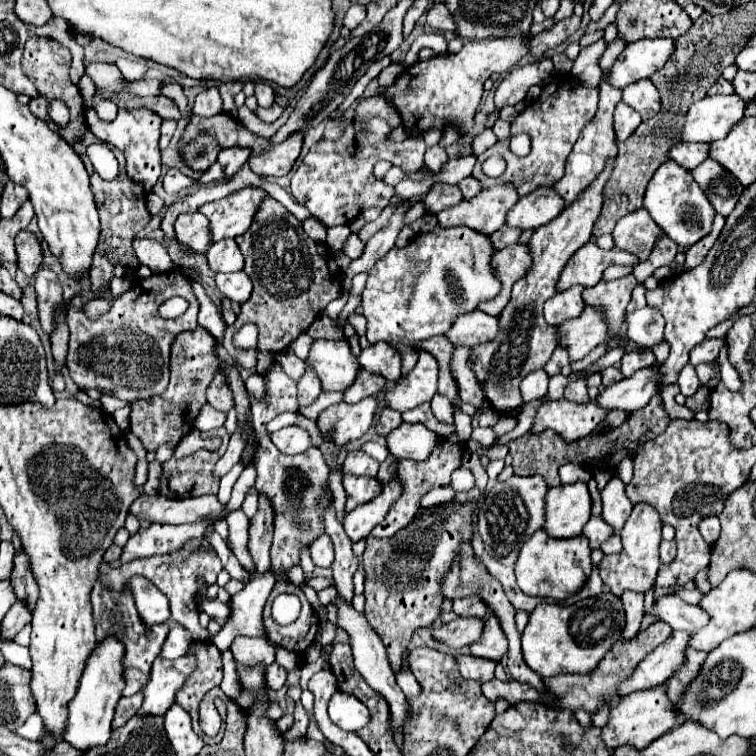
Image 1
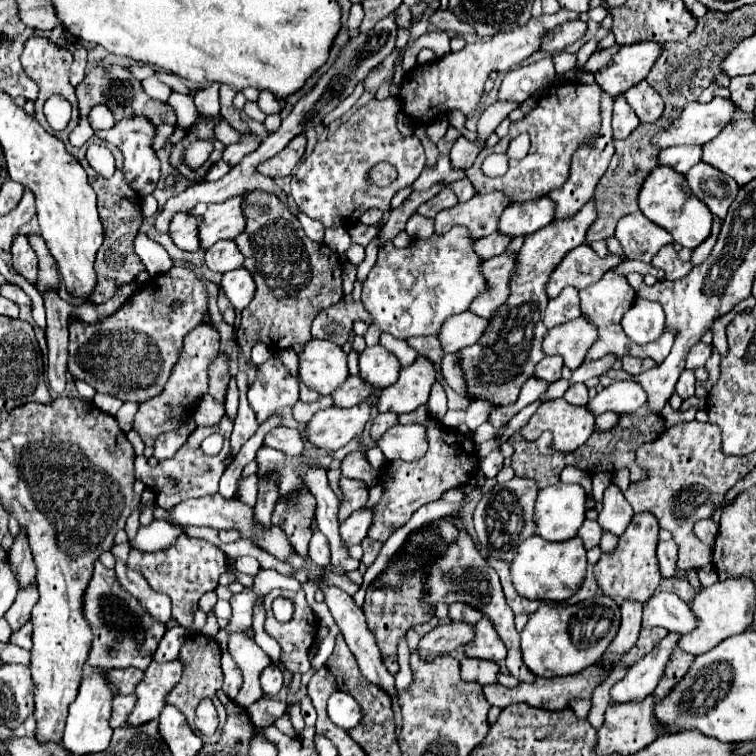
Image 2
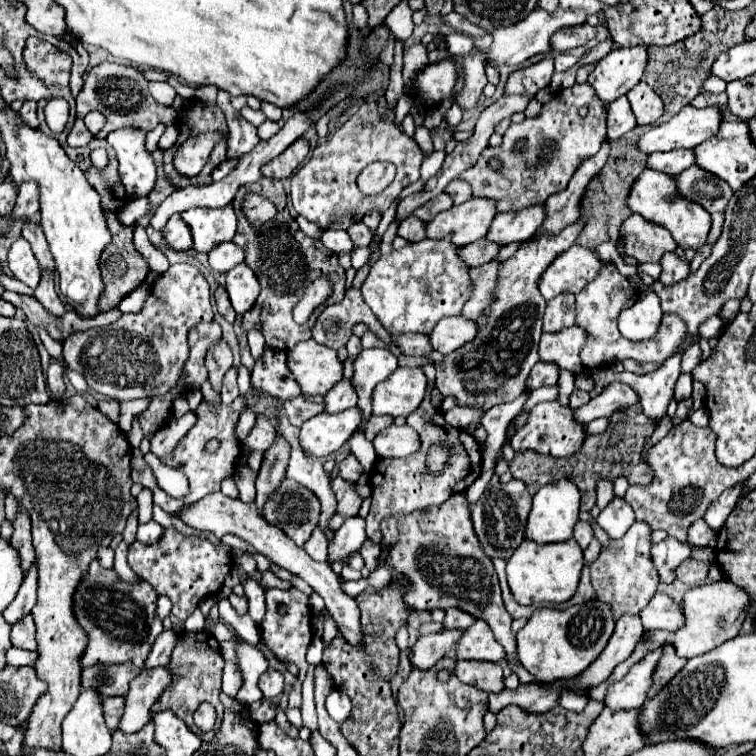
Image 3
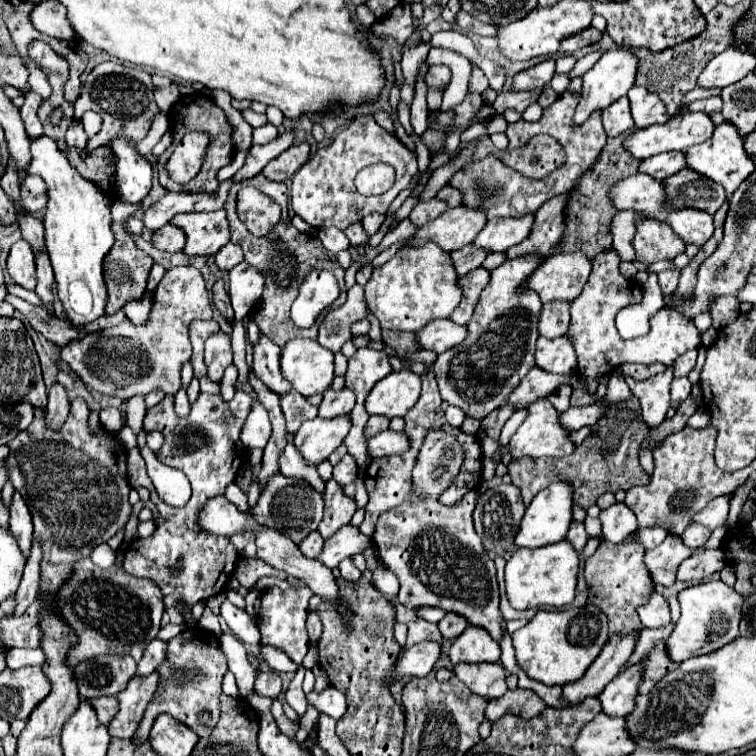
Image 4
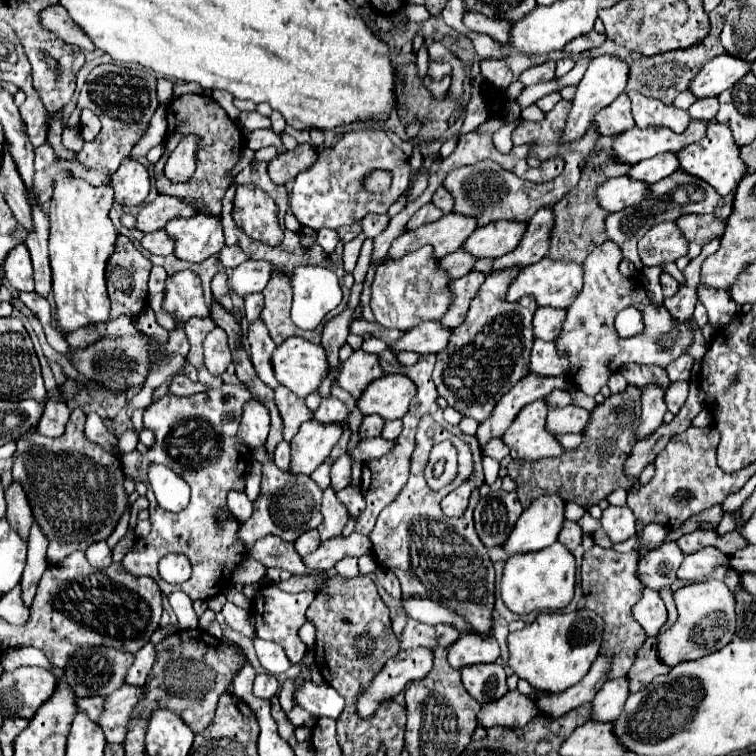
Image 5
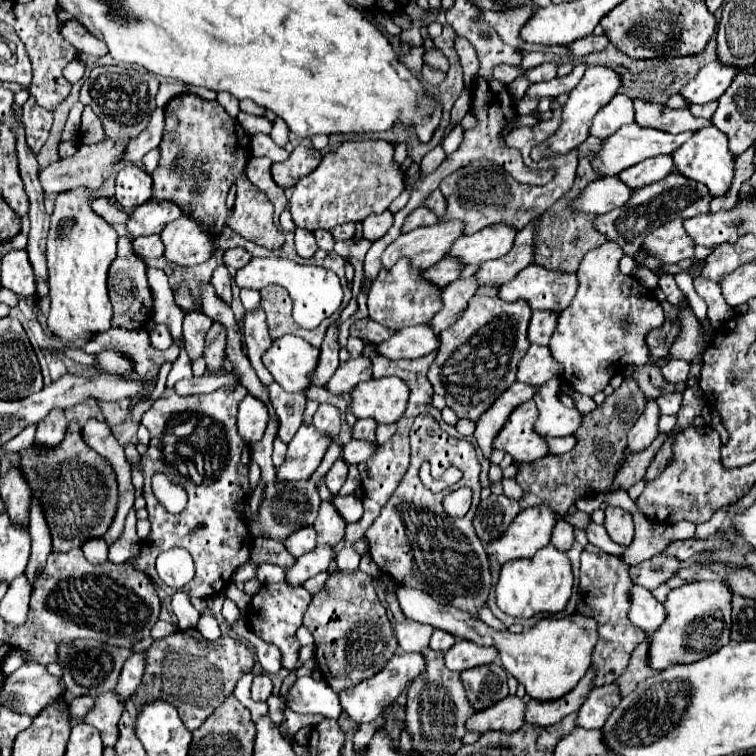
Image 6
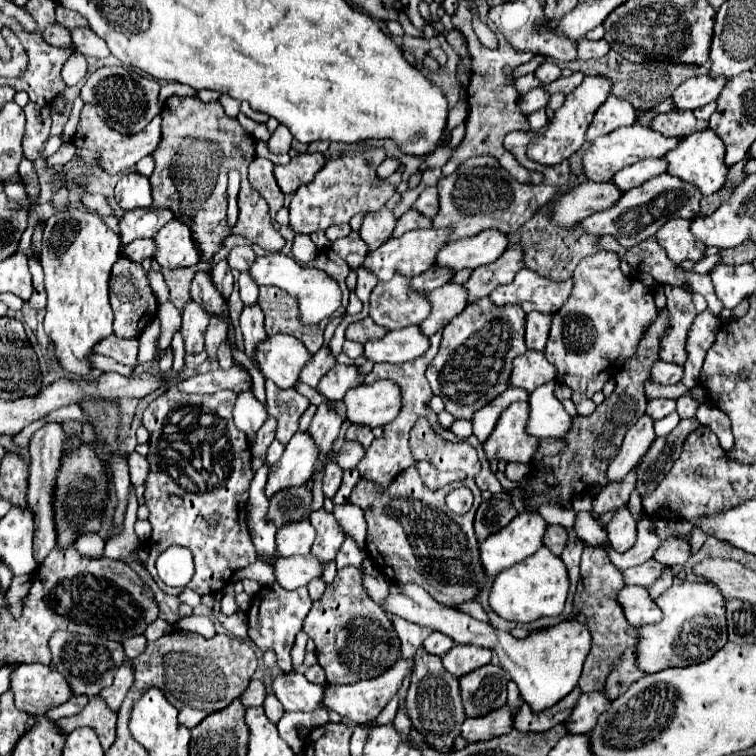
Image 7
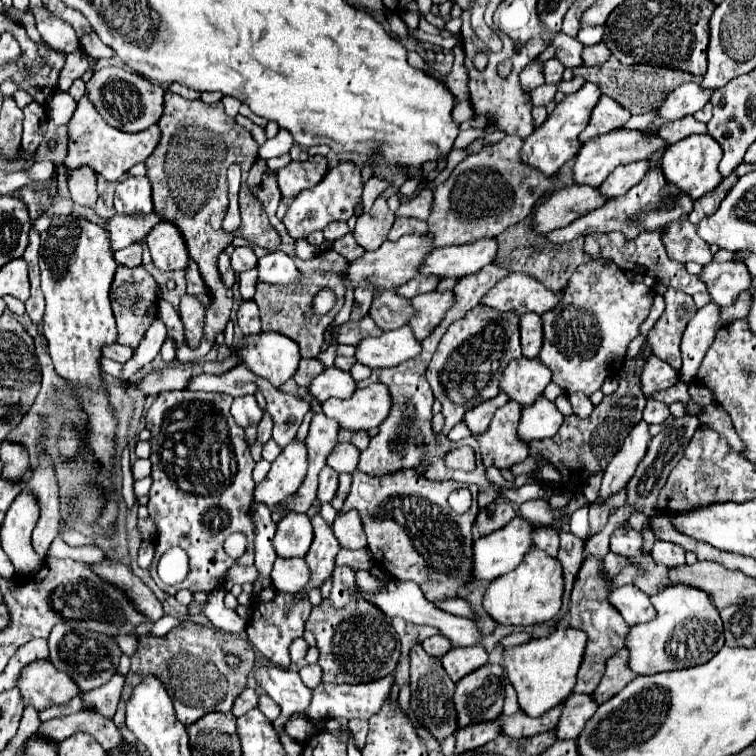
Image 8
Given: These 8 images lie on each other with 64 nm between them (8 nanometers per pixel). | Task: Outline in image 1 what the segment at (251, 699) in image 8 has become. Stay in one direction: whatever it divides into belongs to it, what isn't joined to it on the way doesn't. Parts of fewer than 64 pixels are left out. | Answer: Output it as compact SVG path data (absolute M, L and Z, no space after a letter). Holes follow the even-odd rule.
M270 664L264 668L264 686L268 690L280 690L286 682L286 670L278 664Z

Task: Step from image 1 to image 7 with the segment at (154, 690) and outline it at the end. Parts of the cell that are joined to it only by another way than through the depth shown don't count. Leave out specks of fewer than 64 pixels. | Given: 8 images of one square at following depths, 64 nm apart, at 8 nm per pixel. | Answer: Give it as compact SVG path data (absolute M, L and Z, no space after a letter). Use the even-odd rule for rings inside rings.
M96 696L88 700L80 714L60 718L56 720L56 726L62 734L70 734L76 728L88 726L98 734L104 750L108 750L116 740L116 714L112 710L106 710L106 706L102 706L102 700Z

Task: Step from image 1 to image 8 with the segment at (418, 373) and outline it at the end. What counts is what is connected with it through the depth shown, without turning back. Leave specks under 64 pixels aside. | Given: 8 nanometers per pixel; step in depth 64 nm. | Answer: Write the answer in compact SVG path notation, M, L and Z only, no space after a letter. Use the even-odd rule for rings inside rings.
M370 384L368 388L358 388L348 400L326 400L322 412L344 430L370 430L390 412L390 392L382 384Z

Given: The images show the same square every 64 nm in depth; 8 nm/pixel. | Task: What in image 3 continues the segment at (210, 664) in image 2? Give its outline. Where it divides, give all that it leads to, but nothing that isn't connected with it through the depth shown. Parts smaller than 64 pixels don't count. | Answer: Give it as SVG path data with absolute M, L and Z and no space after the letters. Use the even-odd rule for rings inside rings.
M200 630L200 632L182 632L182 634L178 634L176 646L172 650L170 664L166 668L172 674L172 682L170 682L170 686L164 688L160 698L150 708L152 714L158 714L162 710L172 710L188 726L196 726L192 722L192 714L196 712L196 708L202 702L210 702L216 708L216 712L218 712L218 722L222 720L222 710L224 708L222 708L222 702L218 700L218 694L220 694L220 684L222 684L224 658L220 654L218 640L210 632Z

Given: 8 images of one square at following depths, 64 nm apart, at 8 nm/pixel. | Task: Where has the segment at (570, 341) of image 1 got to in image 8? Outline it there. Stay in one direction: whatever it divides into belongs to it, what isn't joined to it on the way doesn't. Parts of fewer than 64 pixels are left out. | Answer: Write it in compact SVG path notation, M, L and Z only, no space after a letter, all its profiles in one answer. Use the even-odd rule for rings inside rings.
M516 358L508 362L508 366L502 372L500 392L504 392L510 400L518 402L522 408L526 408L536 402L536 398L544 392L548 382L550 370L546 370L546 366L538 362L538 358Z

